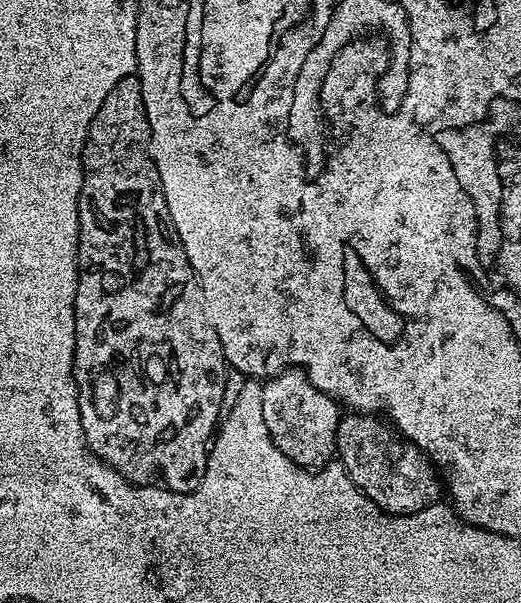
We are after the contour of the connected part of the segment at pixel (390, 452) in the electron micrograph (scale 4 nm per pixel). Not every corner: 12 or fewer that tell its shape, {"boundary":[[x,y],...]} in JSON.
{"boundary":[[344,413],[335,454],[386,513],[440,501],[441,475],[390,421]]}

